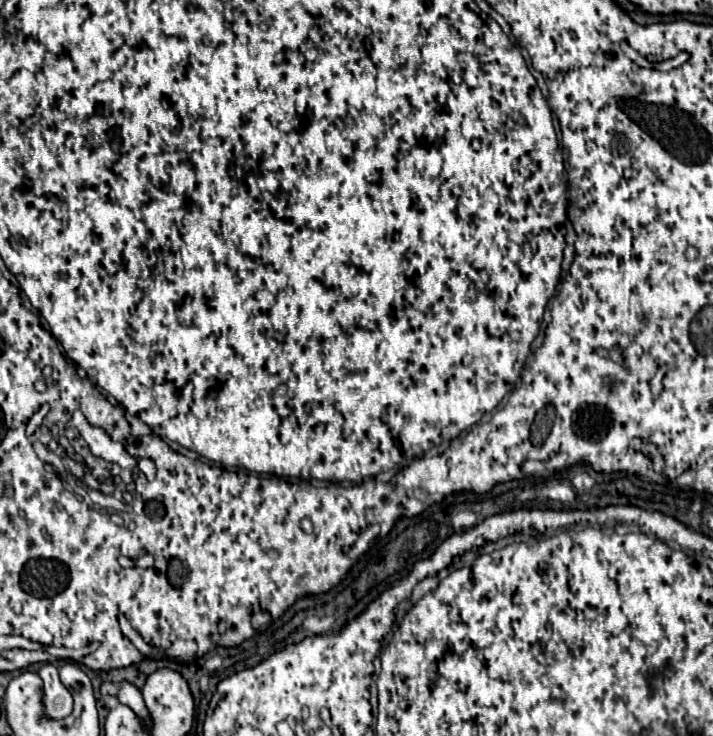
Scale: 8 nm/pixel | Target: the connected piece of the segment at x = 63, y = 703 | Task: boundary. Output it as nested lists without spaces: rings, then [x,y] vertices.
[[[44,664],[38,674],[44,680],[44,718],[60,720],[70,715],[73,710],[73,697],[60,682],[56,666]]]

